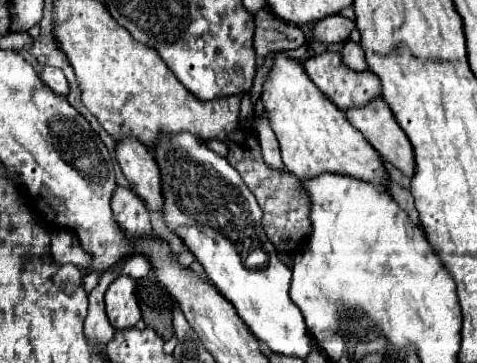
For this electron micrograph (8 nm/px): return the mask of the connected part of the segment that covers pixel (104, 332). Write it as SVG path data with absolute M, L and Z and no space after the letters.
M123 260L119 264L115 264L111 270L103 272L99 276L97 286L89 292L89 314L85 318L85 334L87 334L87 338L89 338L91 344L105 346L115 336L115 330L109 324L107 314L105 314L103 294L109 288L109 284L121 274L121 264L123 264Z

